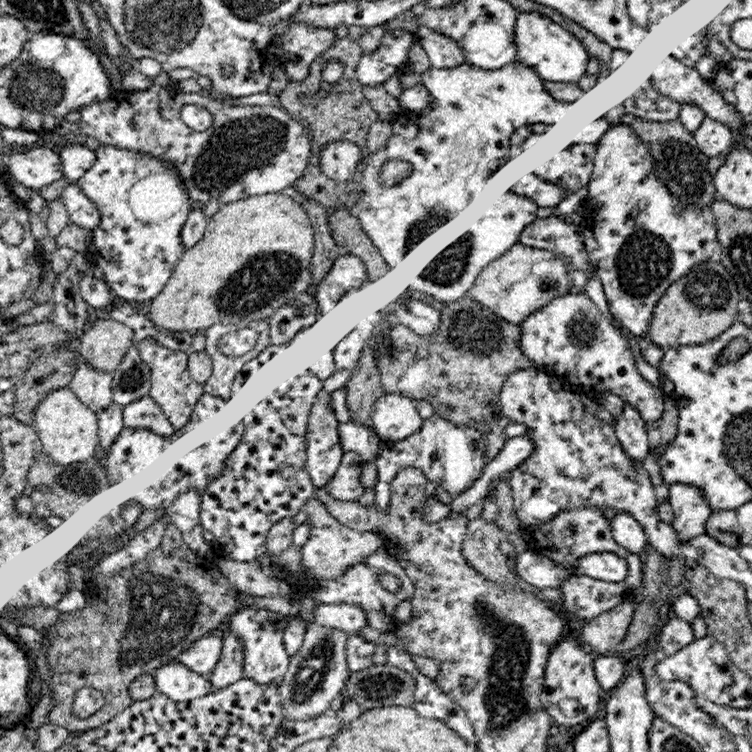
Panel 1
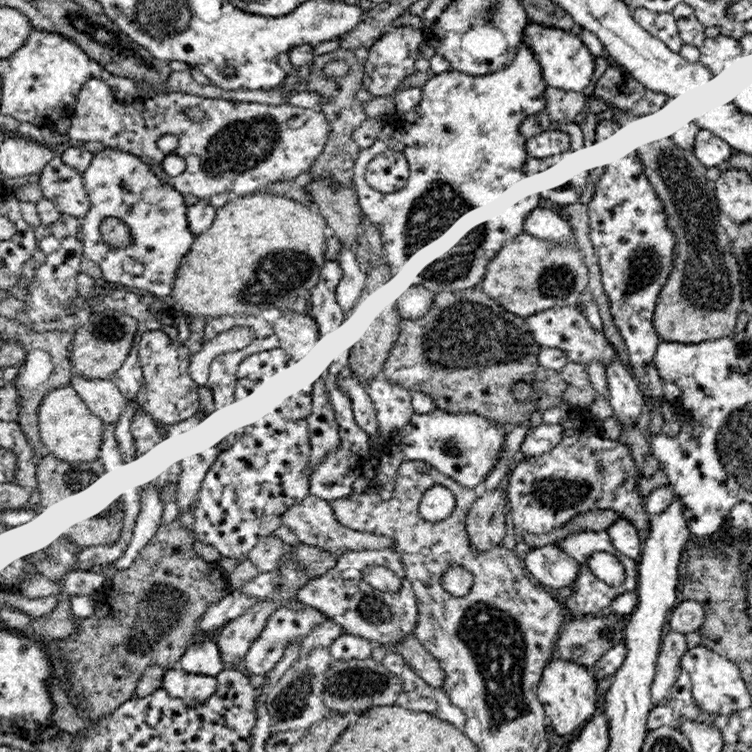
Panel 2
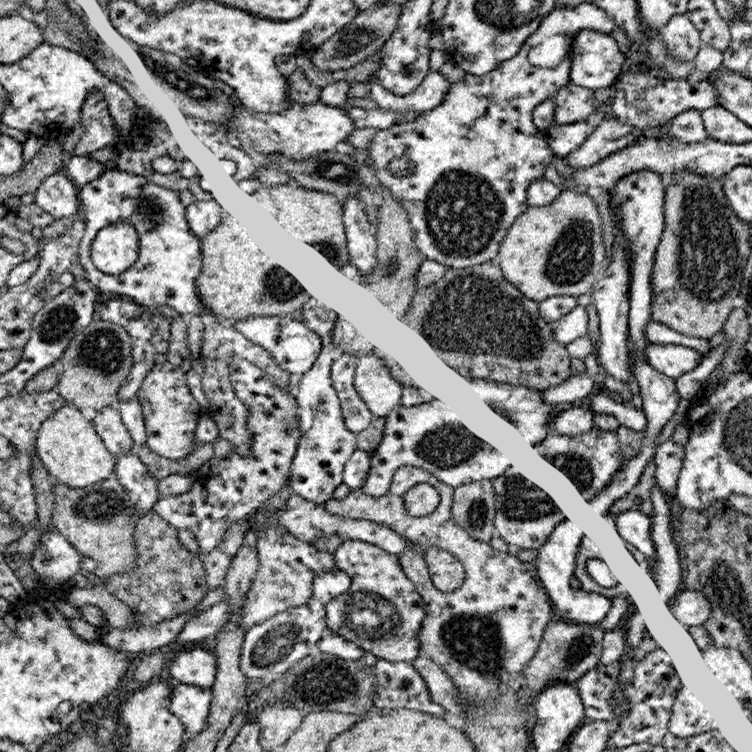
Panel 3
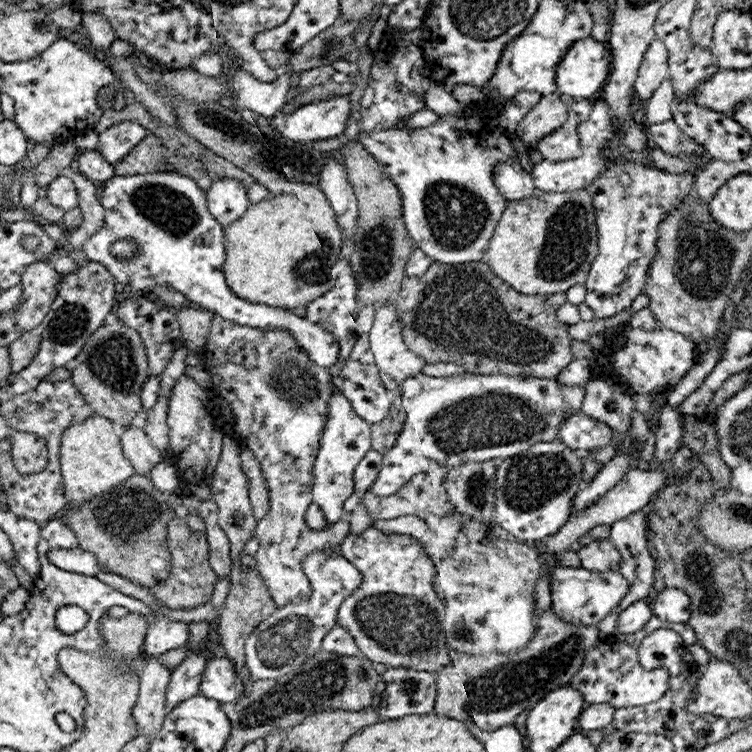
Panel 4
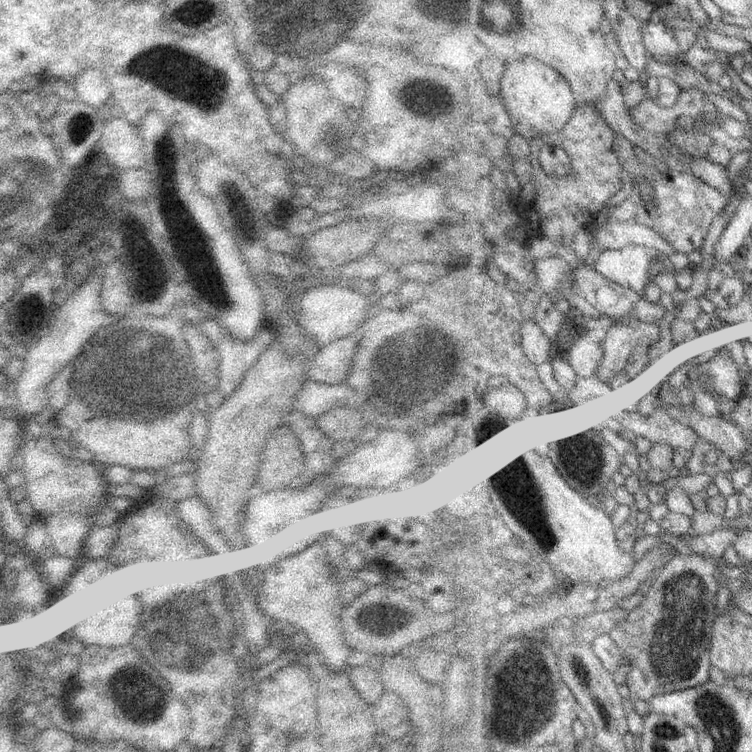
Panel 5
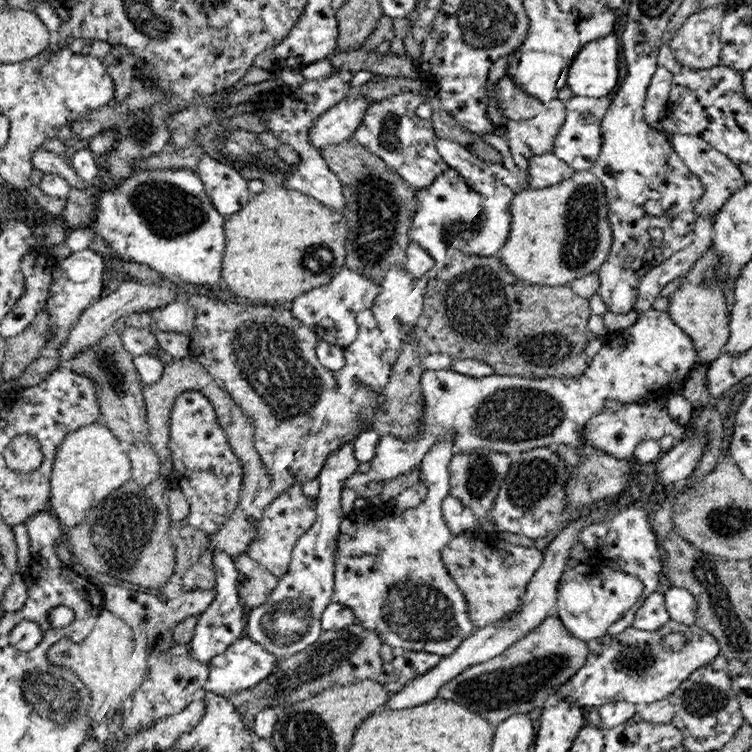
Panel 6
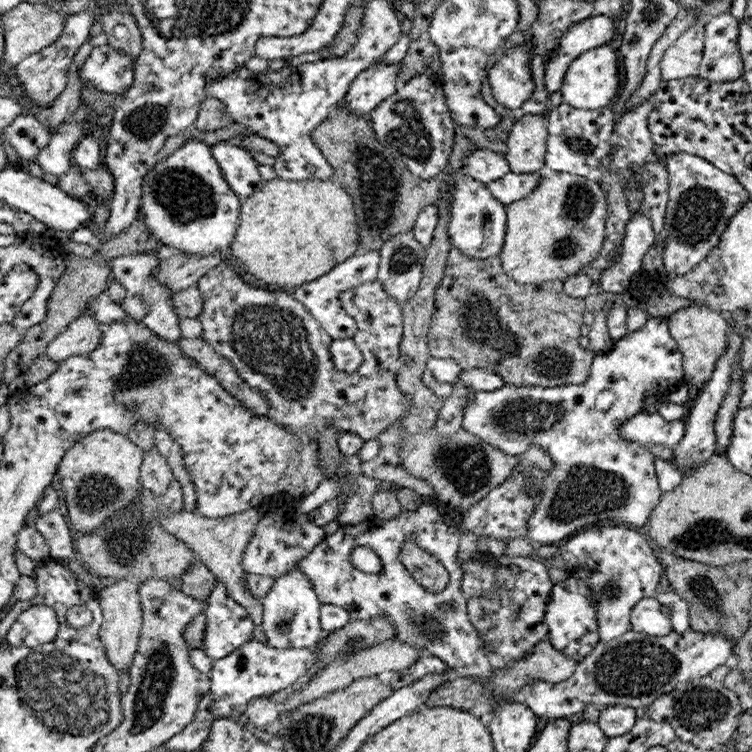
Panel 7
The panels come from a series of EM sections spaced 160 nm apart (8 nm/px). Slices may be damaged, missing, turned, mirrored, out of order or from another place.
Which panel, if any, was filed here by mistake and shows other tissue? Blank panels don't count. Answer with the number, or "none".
5

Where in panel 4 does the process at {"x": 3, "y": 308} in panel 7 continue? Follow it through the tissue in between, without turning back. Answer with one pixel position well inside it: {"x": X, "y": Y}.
{"x": 3, "y": 239}

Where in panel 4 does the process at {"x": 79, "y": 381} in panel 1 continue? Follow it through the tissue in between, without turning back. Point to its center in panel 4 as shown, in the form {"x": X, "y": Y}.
{"x": 137, "y": 446}

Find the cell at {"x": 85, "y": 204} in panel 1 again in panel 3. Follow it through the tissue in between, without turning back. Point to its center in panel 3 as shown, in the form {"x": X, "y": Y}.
{"x": 58, "y": 196}

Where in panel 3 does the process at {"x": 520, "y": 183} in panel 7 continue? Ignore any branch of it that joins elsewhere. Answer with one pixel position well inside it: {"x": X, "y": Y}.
{"x": 708, "y": 158}

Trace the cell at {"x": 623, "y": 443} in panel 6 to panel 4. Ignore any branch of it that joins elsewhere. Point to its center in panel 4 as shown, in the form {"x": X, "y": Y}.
{"x": 578, "y": 432}

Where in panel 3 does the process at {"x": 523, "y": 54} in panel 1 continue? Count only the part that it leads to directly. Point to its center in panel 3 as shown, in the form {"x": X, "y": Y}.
{"x": 596, "y": 61}

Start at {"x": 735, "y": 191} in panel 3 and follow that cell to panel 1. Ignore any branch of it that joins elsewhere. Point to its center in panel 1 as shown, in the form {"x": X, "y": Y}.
{"x": 739, "y": 181}

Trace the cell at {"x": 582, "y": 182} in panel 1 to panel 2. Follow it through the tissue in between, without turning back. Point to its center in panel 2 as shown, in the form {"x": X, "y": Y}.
{"x": 552, "y": 142}

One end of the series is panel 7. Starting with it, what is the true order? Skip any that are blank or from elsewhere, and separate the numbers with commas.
7, 6, 4, 3, 2, 1

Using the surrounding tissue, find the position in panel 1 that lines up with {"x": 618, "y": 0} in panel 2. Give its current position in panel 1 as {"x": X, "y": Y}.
{"x": 616, "y": 0}

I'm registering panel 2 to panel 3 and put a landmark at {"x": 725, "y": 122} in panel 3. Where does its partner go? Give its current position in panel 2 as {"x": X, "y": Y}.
{"x": 717, "y": 146}

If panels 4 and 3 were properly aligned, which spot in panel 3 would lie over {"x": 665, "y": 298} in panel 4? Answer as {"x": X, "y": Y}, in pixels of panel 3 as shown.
{"x": 671, "y": 303}

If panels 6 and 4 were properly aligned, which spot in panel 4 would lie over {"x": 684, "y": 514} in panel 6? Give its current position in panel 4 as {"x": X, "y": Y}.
{"x": 675, "y": 514}

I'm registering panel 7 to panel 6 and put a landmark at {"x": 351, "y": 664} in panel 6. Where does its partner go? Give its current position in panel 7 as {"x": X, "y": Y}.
{"x": 345, "y": 672}

